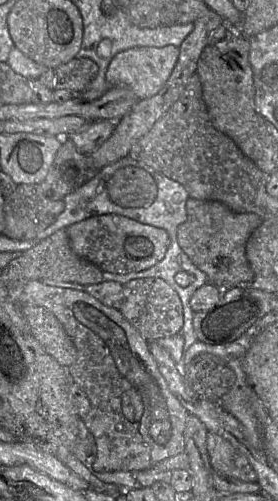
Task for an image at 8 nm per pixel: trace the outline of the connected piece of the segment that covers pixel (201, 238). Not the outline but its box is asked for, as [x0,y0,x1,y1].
[177,197,261,290]

